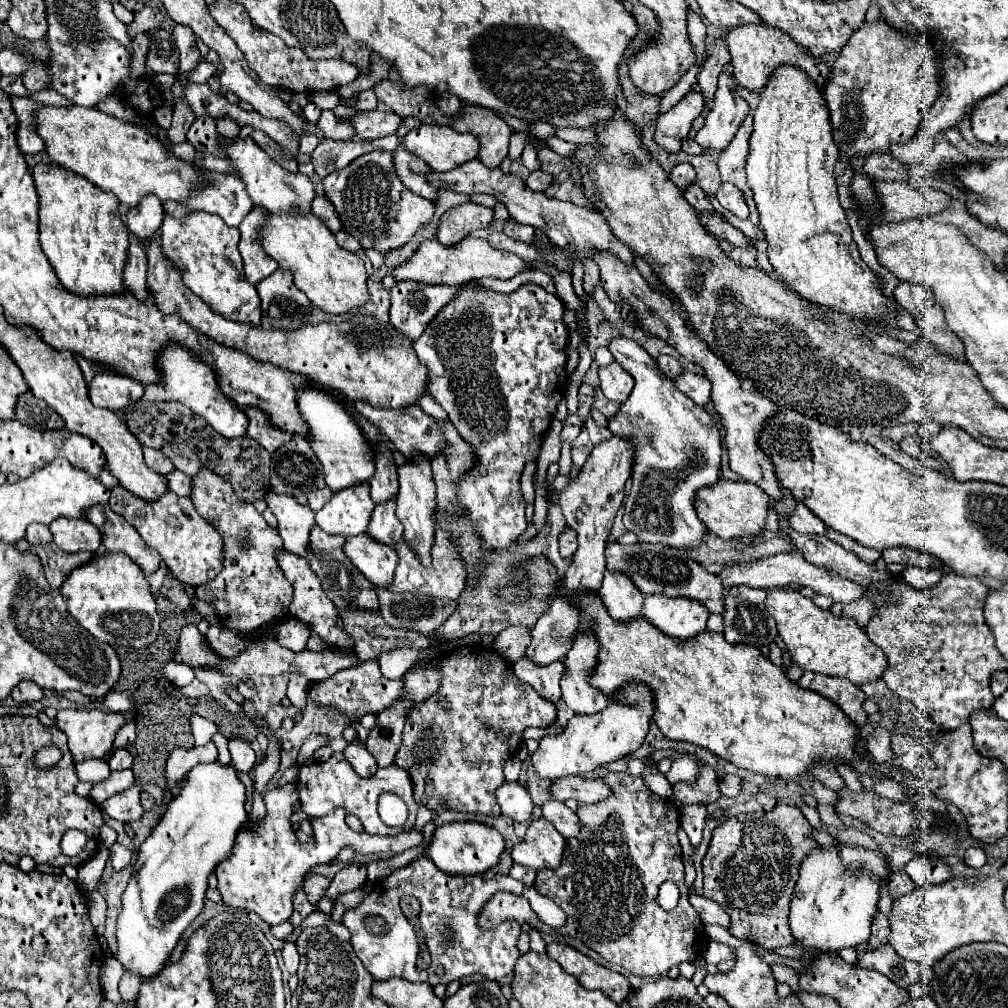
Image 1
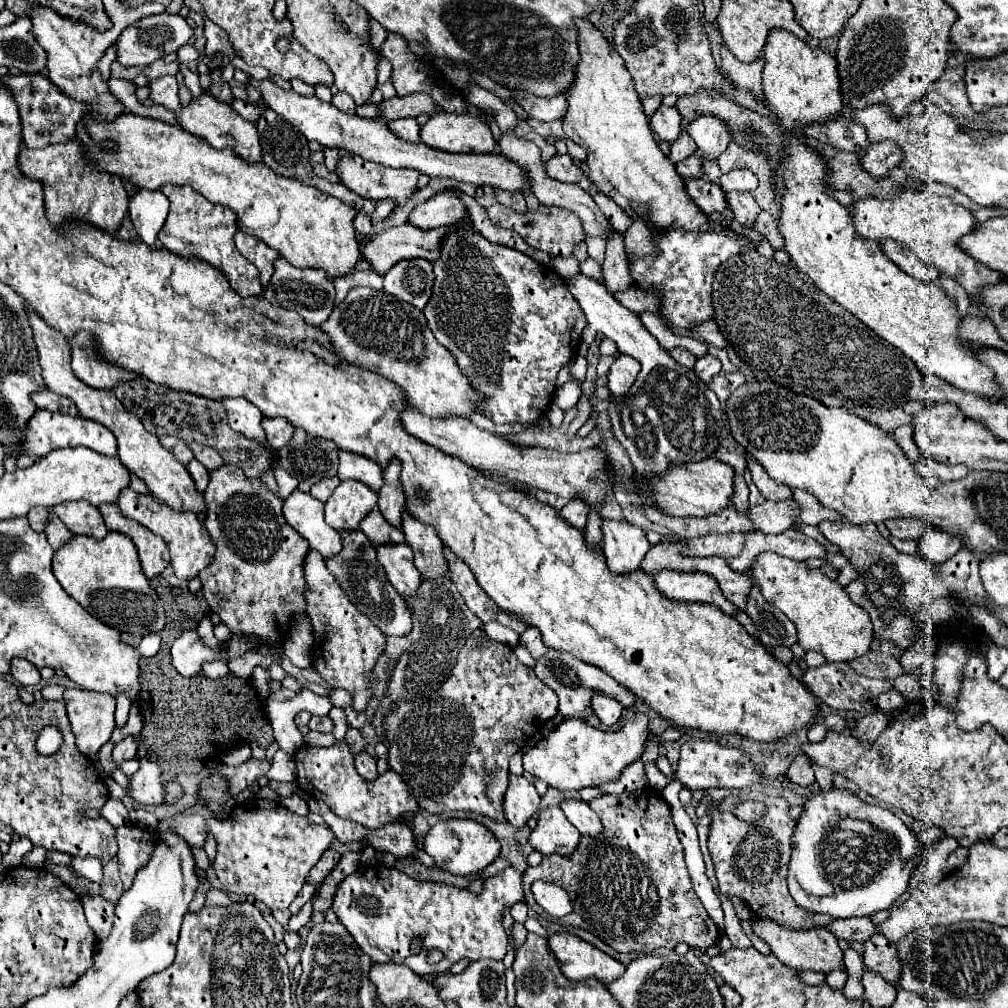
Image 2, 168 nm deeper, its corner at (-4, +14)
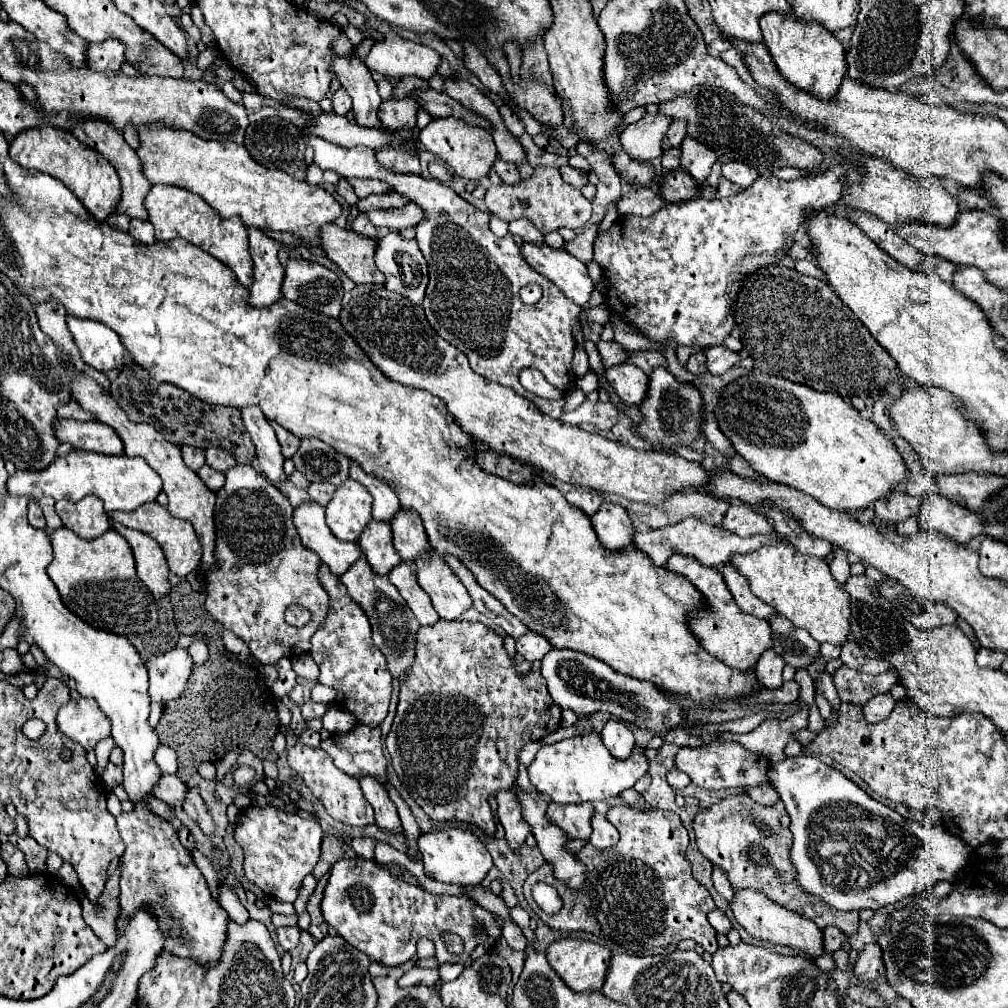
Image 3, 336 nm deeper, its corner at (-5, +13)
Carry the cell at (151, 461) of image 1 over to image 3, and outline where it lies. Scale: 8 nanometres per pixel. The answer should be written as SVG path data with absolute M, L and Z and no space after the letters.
M183 447L183 459L185 463L193 469L193 471L199 471L201 465L205 463L205 455L203 455L203 449L197 449L197 447Z

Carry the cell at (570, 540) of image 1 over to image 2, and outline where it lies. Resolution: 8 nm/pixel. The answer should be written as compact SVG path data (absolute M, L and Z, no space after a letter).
M570 500L562 510L560 516L574 528L584 530L586 526L586 514L588 514L588 506L582 500Z

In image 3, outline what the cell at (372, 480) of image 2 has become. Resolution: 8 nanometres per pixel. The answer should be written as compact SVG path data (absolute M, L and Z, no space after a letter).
M351 463L351 479L359 481L373 495L373 519L385 521L385 523L393 521L393 517L401 509L401 503L395 491L385 481L365 473L357 463Z

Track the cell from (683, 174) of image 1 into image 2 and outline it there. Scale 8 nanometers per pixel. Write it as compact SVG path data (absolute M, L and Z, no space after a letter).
M684 132L684 134L680 134L680 138L676 142L672 142L670 160L676 164L676 162L682 162L682 158L688 158L688 154L694 154L694 152L696 152L694 140Z

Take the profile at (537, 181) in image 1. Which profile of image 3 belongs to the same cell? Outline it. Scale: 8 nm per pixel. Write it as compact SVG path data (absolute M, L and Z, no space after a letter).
M565 165L565 167L559 167L559 171L561 171L561 177L563 177L563 181L565 181L565 183L569 183L571 187L575 187L575 189L581 189L583 185L587 185L587 173L585 173L585 171L573 169L573 167L569 167L569 165Z

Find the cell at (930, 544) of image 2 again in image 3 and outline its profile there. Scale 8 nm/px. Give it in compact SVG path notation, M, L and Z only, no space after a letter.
M931 491L923 497L919 525L923 529L941 531L959 545L967 545L971 537L983 533L983 521L979 515L945 499L939 491Z

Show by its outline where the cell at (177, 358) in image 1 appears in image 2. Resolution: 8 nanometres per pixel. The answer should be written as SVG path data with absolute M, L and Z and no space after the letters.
M226 398L226 400L220 400L228 412L228 420L230 420L230 428L248 436L248 438L254 438L262 444L266 444L266 438L264 438L264 430L260 426L262 422L262 414L260 410L256 410L256 406L252 406L248 400L244 398Z

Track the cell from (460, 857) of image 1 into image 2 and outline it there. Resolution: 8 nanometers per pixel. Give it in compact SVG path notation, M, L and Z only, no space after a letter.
M452 818L436 822L424 836L424 850L436 860L436 866L452 874L474 874L484 870L500 854L498 838L480 822L470 818Z

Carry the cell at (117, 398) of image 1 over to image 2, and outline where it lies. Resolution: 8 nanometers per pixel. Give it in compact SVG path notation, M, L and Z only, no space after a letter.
M80 332L72 340L72 370L82 382L98 390L114 390L114 386L120 382L132 382L132 378L136 378L136 374L130 370L100 362L90 342L92 340L86 332Z

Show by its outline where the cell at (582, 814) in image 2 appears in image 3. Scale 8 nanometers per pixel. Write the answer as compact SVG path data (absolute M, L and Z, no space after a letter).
M595 813L593 819L591 819L591 825L593 825L593 833L591 833L591 839L589 843L597 849L609 849L617 843L619 839L619 831L607 821L607 817Z

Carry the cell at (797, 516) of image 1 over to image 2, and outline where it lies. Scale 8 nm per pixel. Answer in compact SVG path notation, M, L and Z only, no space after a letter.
M790 498L784 502L772 502L766 500L760 506L750 508L750 520L756 524L756 528L764 534L780 534L784 530L790 530L798 518L800 518L800 504Z

